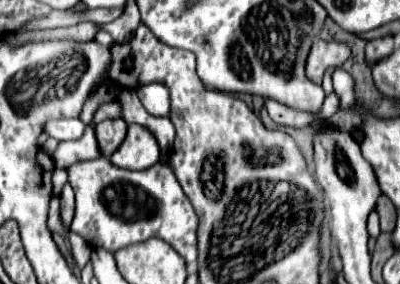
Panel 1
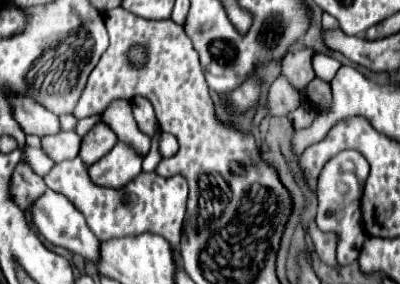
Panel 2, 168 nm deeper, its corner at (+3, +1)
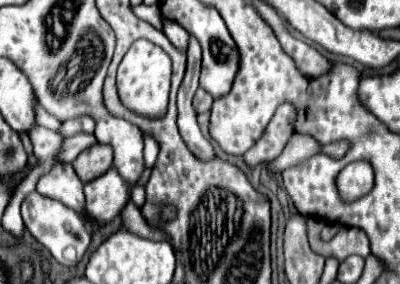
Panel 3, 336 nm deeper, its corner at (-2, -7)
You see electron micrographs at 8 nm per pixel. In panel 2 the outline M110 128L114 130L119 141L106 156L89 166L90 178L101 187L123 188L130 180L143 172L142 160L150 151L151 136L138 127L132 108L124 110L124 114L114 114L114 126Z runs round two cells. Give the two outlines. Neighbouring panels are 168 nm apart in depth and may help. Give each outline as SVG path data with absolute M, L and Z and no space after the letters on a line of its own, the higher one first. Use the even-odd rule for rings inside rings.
M133 109L124 110L124 114L114 114L114 126L110 126L119 141L130 144L139 155L147 155L150 151L151 136L145 134L134 119Z
M118 141L98 162L89 166L90 178L101 187L123 188L142 171L143 155L130 144Z

